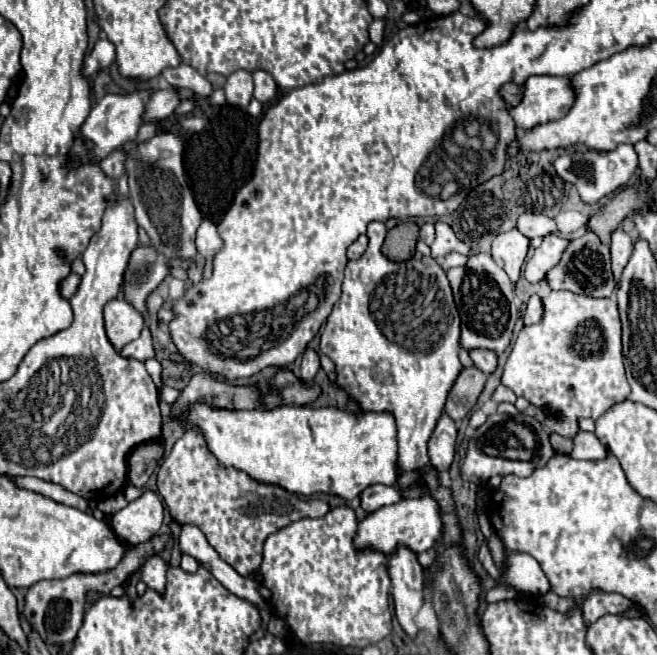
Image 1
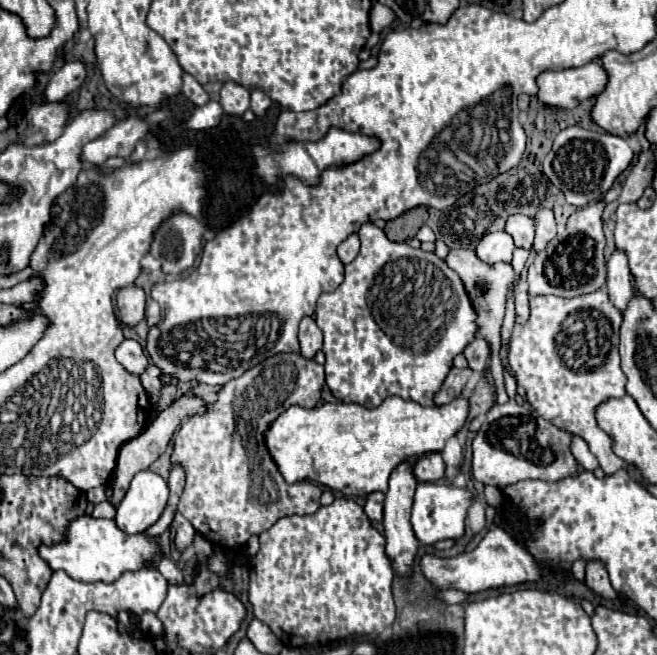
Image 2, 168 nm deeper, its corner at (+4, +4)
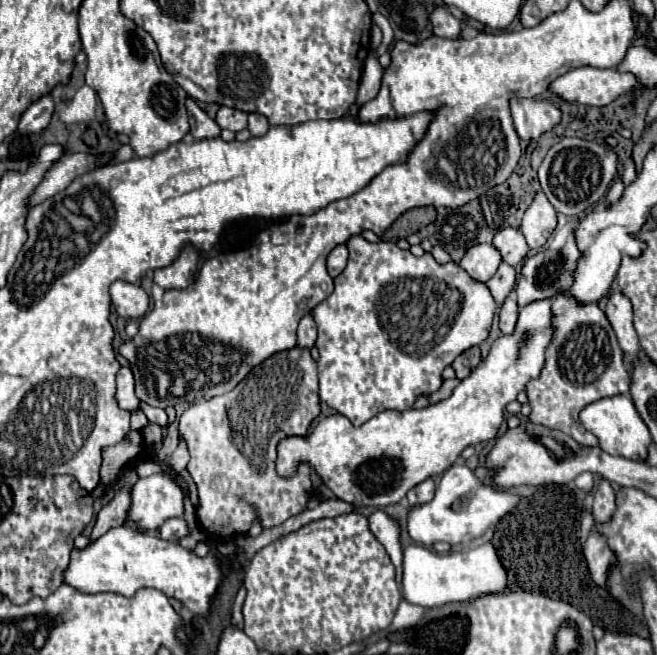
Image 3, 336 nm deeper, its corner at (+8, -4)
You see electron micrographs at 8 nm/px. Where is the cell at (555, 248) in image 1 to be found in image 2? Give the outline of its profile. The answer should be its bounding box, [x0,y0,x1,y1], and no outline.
[533,208,557,252]

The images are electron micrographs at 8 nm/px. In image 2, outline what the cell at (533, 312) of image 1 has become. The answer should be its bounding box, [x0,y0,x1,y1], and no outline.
[515,290,529,324]

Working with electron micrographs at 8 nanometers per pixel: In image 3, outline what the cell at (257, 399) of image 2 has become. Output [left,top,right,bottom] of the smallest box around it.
[179,346,321,542]

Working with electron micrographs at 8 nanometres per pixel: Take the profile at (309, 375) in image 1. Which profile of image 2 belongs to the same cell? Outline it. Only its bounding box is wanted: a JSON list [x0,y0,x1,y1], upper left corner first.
[299,316,323,358]

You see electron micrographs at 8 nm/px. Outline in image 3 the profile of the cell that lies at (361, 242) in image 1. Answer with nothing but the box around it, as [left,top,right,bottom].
[327,244,347,278]

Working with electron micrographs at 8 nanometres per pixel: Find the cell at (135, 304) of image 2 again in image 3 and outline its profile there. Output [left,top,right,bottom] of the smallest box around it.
[111,282,149,320]

